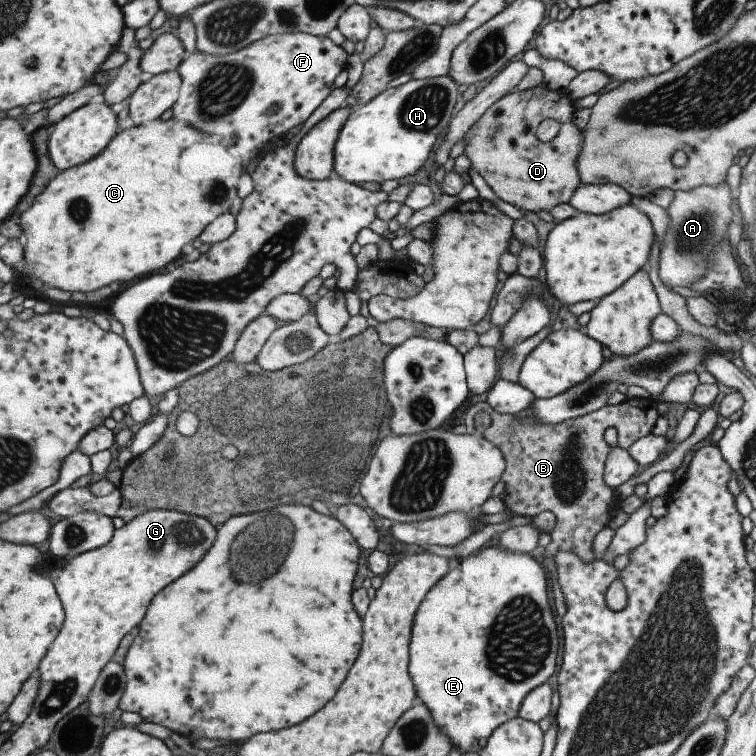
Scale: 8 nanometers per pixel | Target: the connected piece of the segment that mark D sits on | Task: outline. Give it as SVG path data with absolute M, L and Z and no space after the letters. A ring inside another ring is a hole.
M543 84L507 93L491 104L465 132L459 142L464 146L462 153L469 160L470 168L483 178L497 198L527 212L549 212L553 206L567 204L580 185L576 162L583 144L583 134L571 123L573 111L573 102L565 92L549 90ZM549 118L560 122L560 129L553 140L543 143L535 136L536 126L541 120Z

